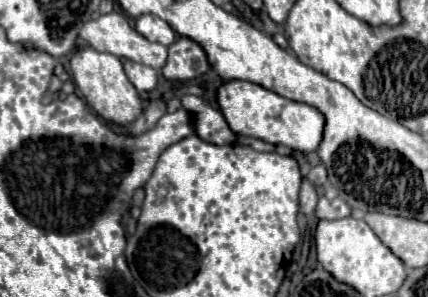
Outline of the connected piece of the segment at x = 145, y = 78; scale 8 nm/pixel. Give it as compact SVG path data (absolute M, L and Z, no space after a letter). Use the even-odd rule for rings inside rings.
M126 59L126 61L124 61L124 71L126 71L128 79L132 81L132 85L134 85L140 93L152 91L152 89L156 87L156 77L158 77L158 71L156 71L156 69Z

